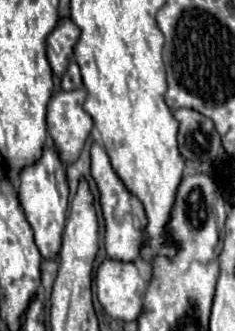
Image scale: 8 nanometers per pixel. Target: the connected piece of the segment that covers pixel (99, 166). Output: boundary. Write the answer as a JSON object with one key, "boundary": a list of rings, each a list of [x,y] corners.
{"boundary":[[[92,143],[90,147],[90,175],[96,181],[96,187],[100,191],[100,207],[104,215],[104,243],[108,257],[120,259],[120,261],[136,261],[140,255],[140,245],[142,245],[142,231],[146,227],[146,215],[136,197],[128,193],[128,189],[122,185],[118,175],[112,171],[110,159],[100,143]]]}

